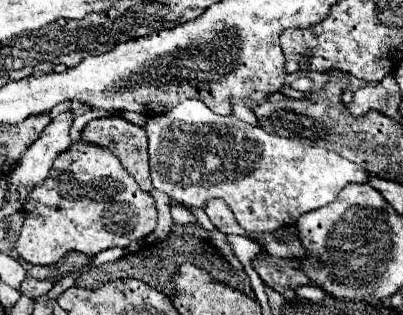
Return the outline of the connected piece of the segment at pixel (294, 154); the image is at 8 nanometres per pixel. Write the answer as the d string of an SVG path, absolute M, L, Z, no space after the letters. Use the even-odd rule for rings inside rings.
M185 99L169 113L151 117L143 129L149 137L149 165L153 187L167 193L175 203L189 209L203 209L209 199L223 199L233 211L237 223L247 233L271 233L273 229L283 229L295 225L297 217L329 205L335 201L339 191L349 183L365 183L367 171L339 153L301 145L287 137L273 137L261 127L253 127L231 115L219 115L209 111L203 101Z

